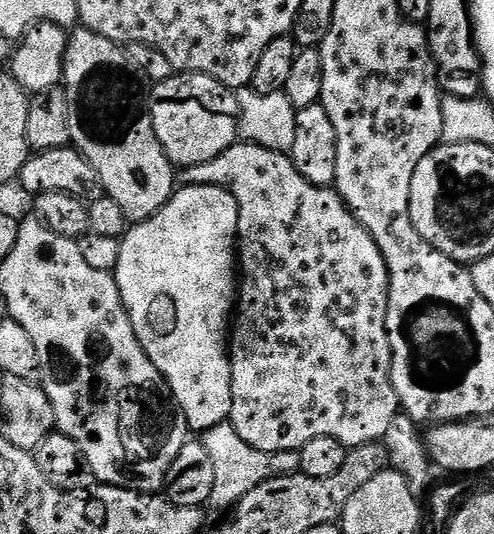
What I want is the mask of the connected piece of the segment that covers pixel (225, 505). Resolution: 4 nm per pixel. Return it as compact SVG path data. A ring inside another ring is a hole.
M225 423L209 429L203 434L202 440L206 451L210 451L210 459L214 462L214 491L211 504L217 505L225 511L231 510L258 483L266 483L266 479L282 473L295 473L300 468L300 454L296 451L282 451L281 453L267 453L258 451L238 435L238 431L230 423Z

